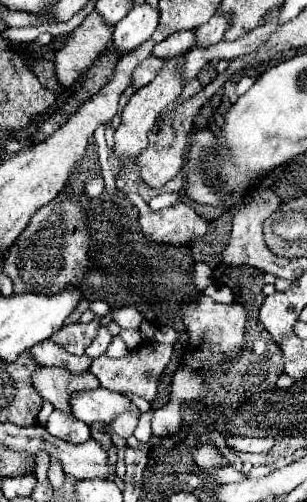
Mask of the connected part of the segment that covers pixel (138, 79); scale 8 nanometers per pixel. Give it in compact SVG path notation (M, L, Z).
M149 56L147 60L143 60L143 64L139 64L139 66L135 68L135 72L133 72L131 86L133 86L133 88L141 88L141 86L145 86L147 82L151 82L151 80L157 76L157 72L161 70L163 64L165 64L165 60L157 60L157 58L153 58L153 56Z

